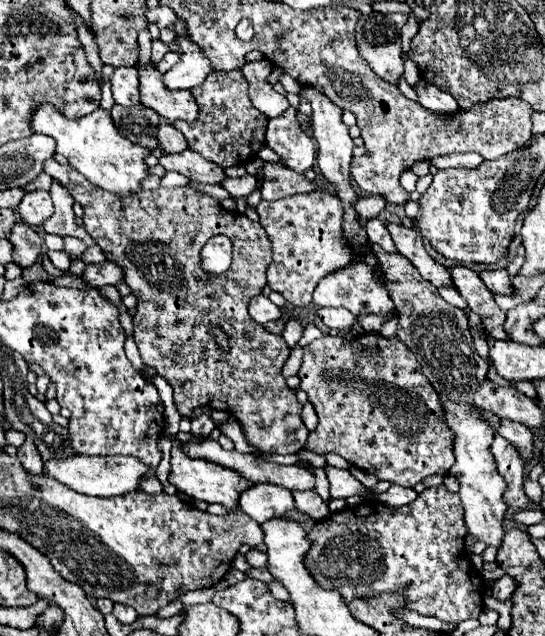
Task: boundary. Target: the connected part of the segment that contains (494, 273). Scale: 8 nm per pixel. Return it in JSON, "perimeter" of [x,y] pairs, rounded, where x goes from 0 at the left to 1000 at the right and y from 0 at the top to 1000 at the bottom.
{"perimeter":[[[884,425],[881,437],[906,462],[939,462],[943,459],[943,453],[936,447],[936,431],[928,425]]]}

